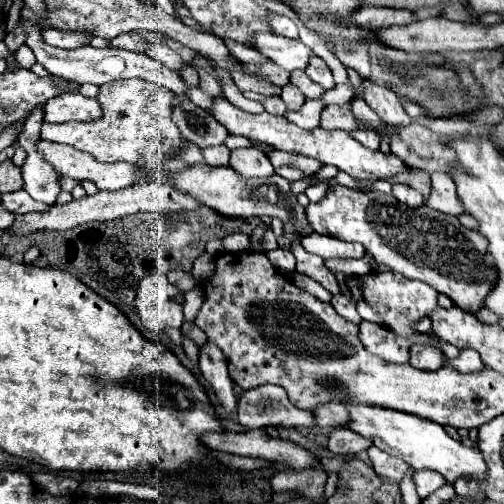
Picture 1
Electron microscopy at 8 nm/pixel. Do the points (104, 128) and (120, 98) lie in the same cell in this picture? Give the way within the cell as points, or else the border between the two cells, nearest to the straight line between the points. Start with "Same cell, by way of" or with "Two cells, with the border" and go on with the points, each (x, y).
Same cell, by way of (109, 114)

